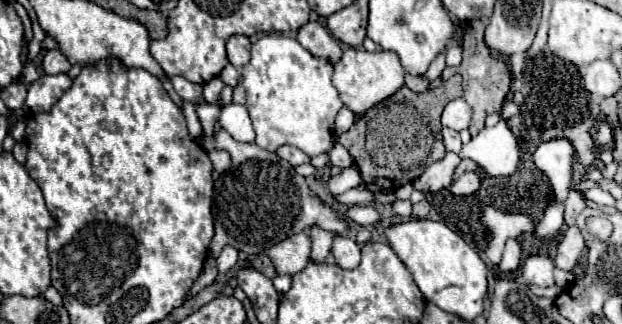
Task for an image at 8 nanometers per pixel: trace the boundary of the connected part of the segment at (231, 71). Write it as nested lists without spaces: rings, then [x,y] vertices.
[[[226,65],[224,71],[222,71],[218,77],[224,81],[224,85],[230,85],[230,87],[236,87],[236,85],[240,83],[240,73],[238,73],[238,69],[232,67],[232,65]]]

